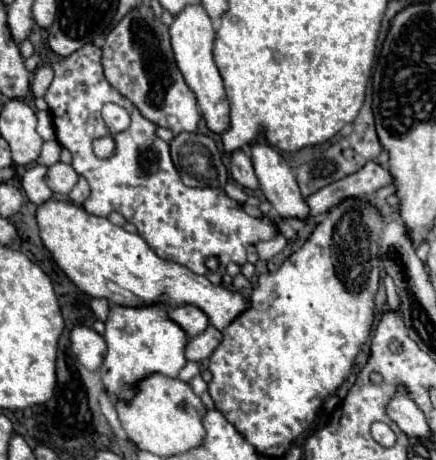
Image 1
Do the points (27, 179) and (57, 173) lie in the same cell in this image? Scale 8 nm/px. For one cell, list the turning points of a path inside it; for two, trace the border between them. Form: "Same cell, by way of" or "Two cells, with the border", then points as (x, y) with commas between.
Two cells, with the border (47, 167), (45, 181), (46, 184), (55, 192), (56, 197)

